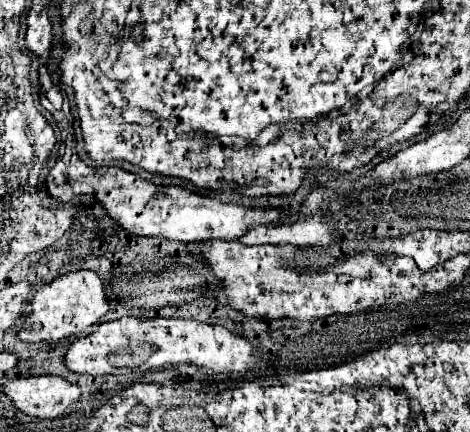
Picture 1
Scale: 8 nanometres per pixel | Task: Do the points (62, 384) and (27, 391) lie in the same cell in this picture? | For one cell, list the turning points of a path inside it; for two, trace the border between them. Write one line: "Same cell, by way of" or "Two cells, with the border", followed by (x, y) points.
Same cell, by way of (44, 397)

